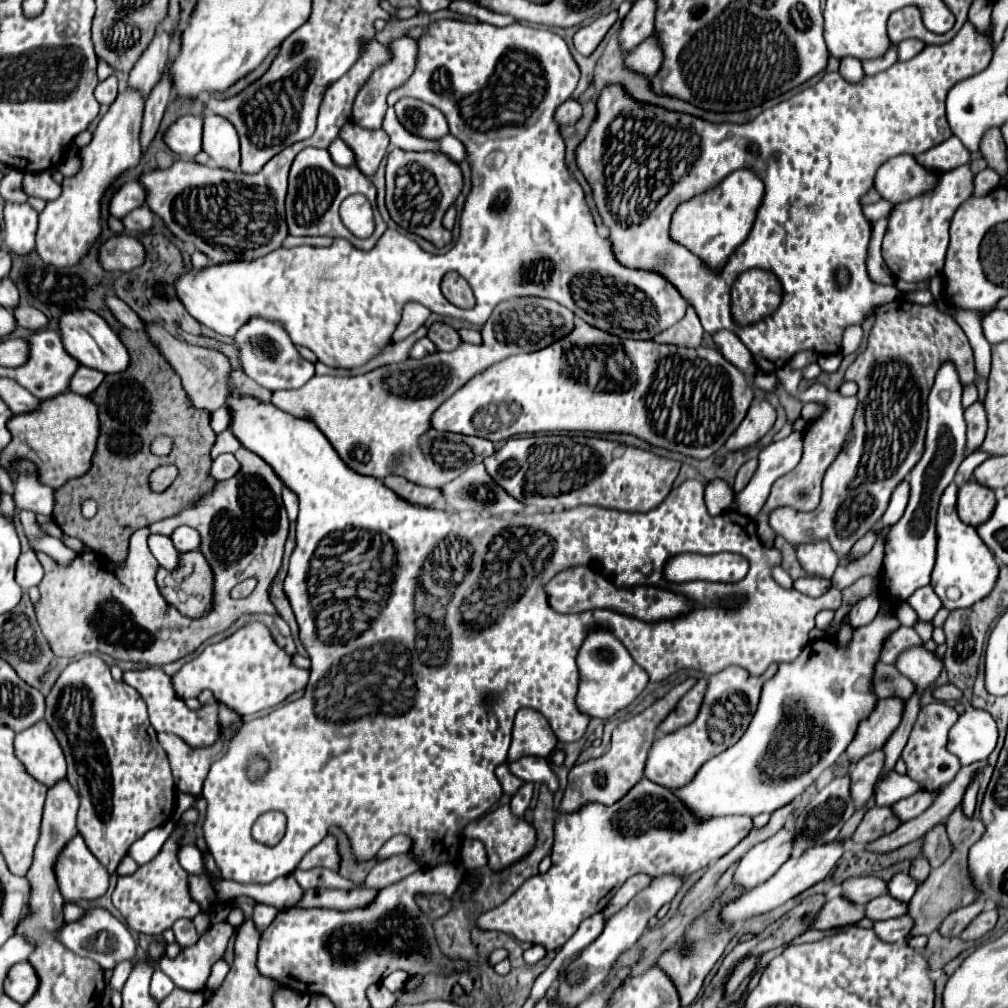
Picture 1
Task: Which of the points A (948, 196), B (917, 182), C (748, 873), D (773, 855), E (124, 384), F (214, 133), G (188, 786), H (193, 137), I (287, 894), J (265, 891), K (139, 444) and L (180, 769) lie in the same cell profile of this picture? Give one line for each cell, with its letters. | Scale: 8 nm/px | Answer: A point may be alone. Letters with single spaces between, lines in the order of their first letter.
A
B
C D
E K
F
G L
H
I J

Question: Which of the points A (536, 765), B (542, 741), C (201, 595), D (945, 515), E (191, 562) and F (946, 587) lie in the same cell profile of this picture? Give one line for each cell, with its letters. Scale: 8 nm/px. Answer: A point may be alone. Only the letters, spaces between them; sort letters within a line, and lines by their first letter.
A
B
C E
D F

